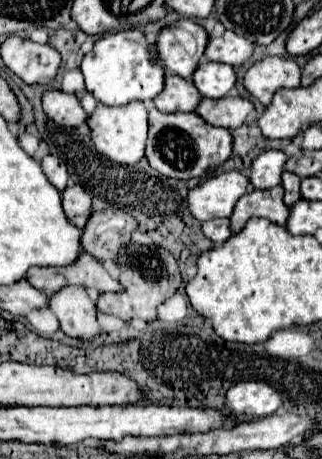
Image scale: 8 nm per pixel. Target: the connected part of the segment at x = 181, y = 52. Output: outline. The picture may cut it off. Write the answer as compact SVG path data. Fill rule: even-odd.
M179 19L157 33L155 61L159 61L165 71L189 79L203 57L207 39L207 31L193 19Z

